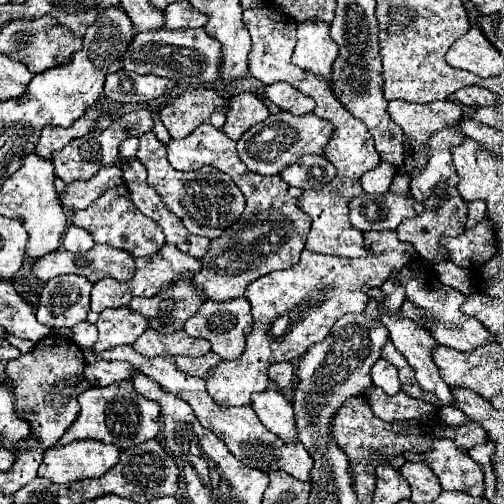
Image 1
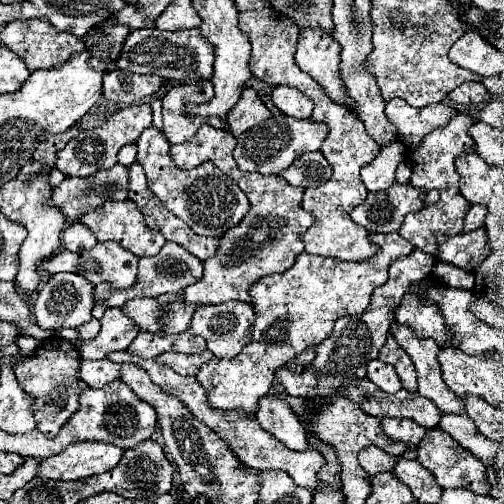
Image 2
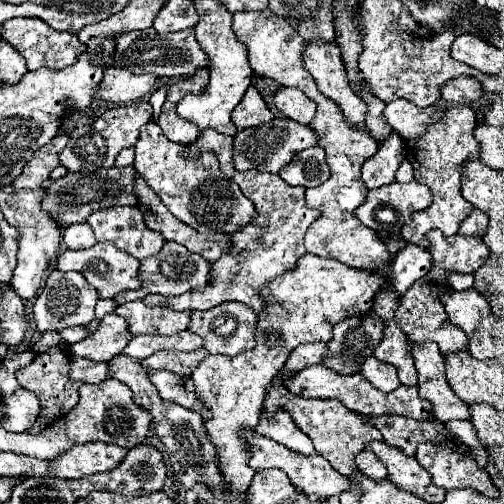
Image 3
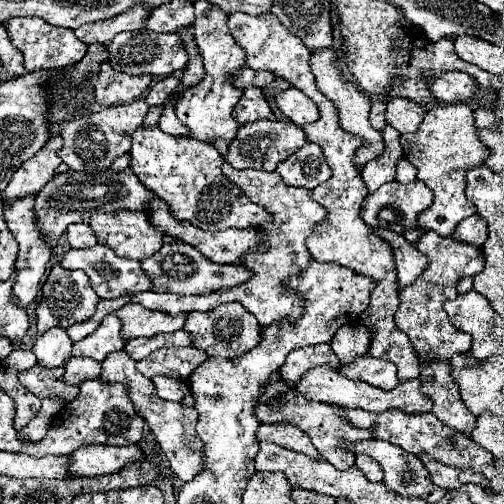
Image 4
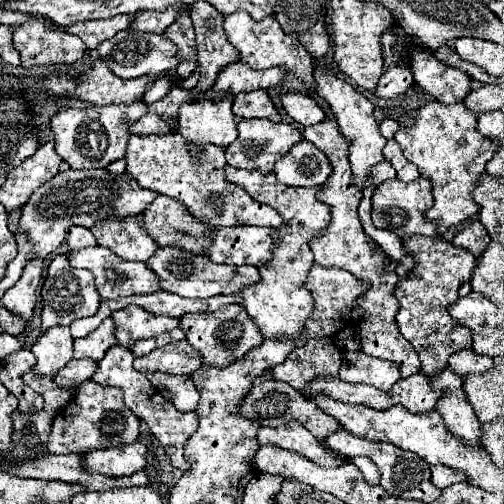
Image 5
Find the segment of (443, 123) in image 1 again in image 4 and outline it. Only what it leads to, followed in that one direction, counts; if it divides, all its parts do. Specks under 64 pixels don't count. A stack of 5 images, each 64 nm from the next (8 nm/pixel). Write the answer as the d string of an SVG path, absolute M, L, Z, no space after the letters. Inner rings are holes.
M394 98L388 102L386 108L386 122L394 126L400 134L412 134L418 130L426 108L414 104L406 98Z

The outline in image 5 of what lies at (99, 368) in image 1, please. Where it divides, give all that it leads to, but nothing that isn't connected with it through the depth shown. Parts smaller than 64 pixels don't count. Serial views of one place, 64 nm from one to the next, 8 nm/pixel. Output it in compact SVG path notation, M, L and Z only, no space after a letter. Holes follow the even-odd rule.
M70 360L68 366L64 366L54 382L60 386L60 388L78 388L84 380L92 378L92 374L96 372L98 364L94 360Z

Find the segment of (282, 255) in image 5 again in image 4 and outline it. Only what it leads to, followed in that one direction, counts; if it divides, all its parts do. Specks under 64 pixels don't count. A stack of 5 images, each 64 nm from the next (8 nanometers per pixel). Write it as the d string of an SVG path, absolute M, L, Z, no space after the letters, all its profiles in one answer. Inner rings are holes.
M228 162L222 164L222 174L226 178L230 178L236 186L242 188L242 192L256 202L258 206L262 206L266 212L272 214L272 222L260 226L260 230L264 232L264 238L256 250L248 252L244 256L244 260L240 262L240 266L244 266L246 270L252 272L252 278L244 284L238 284L234 288L220 288L202 296L172 296L172 294L158 294L158 292L140 292L134 298L122 296L116 300L100 300L96 314L92 316L92 320L84 322L84 324L72 324L72 328L68 328L68 336L72 342L78 342L82 338L86 338L92 330L98 328L98 324L102 322L102 318L106 314L116 312L118 308L122 308L128 302L138 302L148 310L160 310L160 312L168 312L168 314L182 314L182 312L208 312L214 310L216 306L224 304L224 302L240 302L244 308L248 308L248 312L252 312L260 326L270 326L274 322L282 322L282 320L294 320L296 316L304 314L302 308L302 300L300 296L296 296L294 292L286 292L284 290L284 282L288 276L296 276L300 274L306 266L308 260L312 258L308 248L304 246L304 240L308 238L308 234L312 232L312 228L324 220L326 210L320 208L320 204L316 204L310 198L310 190L306 188L292 188L288 184L284 184L284 180L280 178L278 172L258 172L258 170L236 170L232 168Z

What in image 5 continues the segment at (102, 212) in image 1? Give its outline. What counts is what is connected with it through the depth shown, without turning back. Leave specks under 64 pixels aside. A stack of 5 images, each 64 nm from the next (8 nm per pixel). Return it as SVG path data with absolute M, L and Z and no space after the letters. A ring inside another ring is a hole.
M142 214L128 218L108 216L104 220L98 220L90 230L100 246L110 248L116 256L124 260L144 262L158 250L158 244L146 232Z

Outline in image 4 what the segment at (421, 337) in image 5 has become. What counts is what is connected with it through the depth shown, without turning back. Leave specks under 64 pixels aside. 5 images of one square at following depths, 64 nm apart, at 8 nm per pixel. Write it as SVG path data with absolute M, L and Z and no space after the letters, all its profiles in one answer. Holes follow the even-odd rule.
M426 232L424 236L420 236L420 240L414 246L420 248L420 252L424 252L428 256L430 264L428 264L426 272L422 272L422 276L416 278L414 284L410 284L408 288L404 288L400 292L400 308L394 314L394 320L396 320L396 326L410 338L418 356L450 360L454 354L470 350L472 336L468 336L466 332L460 332L456 326L452 326L442 304L444 304L444 300L456 298L456 294L458 294L456 282L462 276L474 276L482 270L484 252L482 252L482 248L478 248L474 244L466 244L466 242L460 242L454 238L444 238L436 232Z

